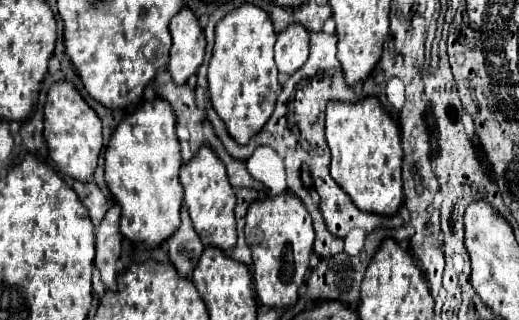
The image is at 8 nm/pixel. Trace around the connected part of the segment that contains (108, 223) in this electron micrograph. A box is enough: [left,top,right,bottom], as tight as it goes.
[96,205,120,289]

